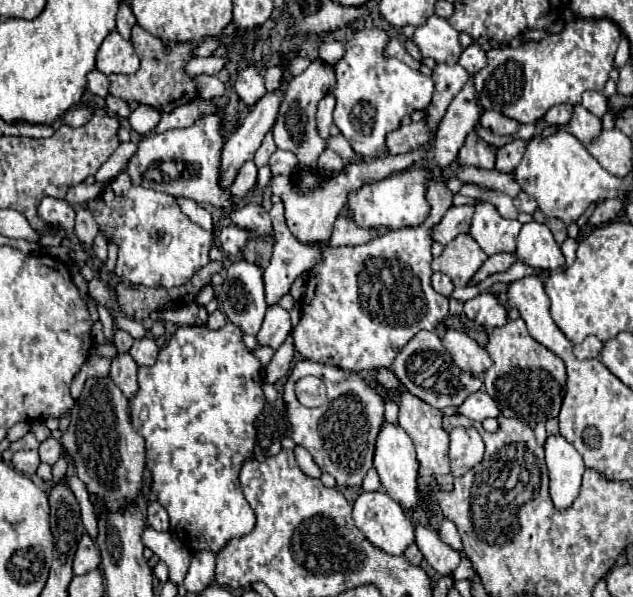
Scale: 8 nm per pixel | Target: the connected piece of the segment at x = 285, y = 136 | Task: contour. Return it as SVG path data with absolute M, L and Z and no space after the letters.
M313 60L311 66L297 74L293 82L287 86L285 98L279 108L279 118L271 130L277 148L295 152L295 156L299 158L299 166L309 166L311 170L317 170L317 158L325 150L325 140L321 140L315 130L315 110L319 100L327 94L327 90L333 88L333 82L335 82L333 66L329 66L323 60Z

